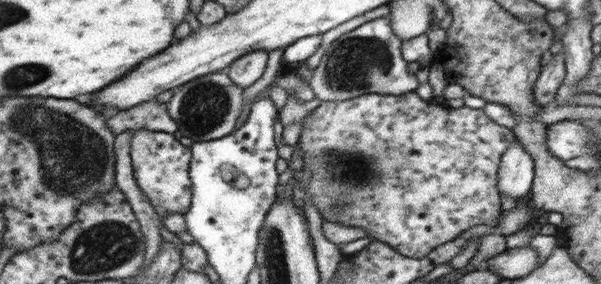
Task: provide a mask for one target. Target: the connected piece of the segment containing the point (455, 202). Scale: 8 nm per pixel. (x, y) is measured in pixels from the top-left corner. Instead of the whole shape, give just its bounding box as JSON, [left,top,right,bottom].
[297,92,517,258]

